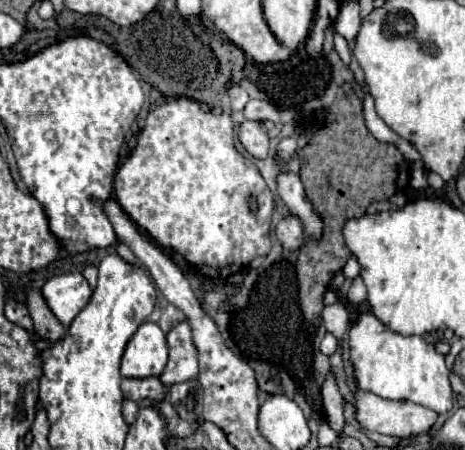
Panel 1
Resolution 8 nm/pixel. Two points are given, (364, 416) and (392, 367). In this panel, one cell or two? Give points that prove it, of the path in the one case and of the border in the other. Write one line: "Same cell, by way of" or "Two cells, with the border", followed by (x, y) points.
Two cells, with the border (355, 391), (373, 393), (388, 401), (414, 402), (415, 404), (435, 410), (438, 415)

